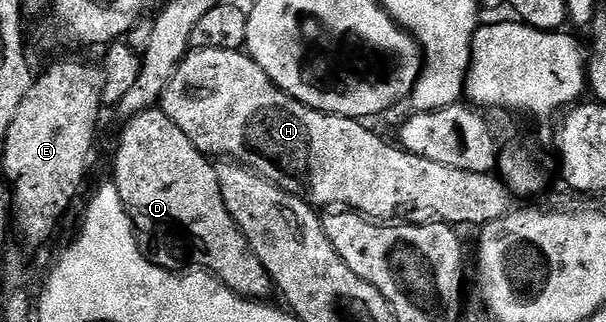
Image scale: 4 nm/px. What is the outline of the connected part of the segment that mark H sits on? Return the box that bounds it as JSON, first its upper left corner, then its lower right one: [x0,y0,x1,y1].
[160,48,516,226]

